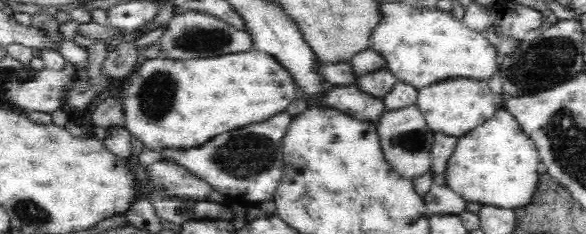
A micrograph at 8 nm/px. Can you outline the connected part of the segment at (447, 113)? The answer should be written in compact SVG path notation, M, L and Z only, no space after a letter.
M453 78L420 88L416 105L425 116L431 131L460 138L495 115L498 107L493 98L487 82Z

